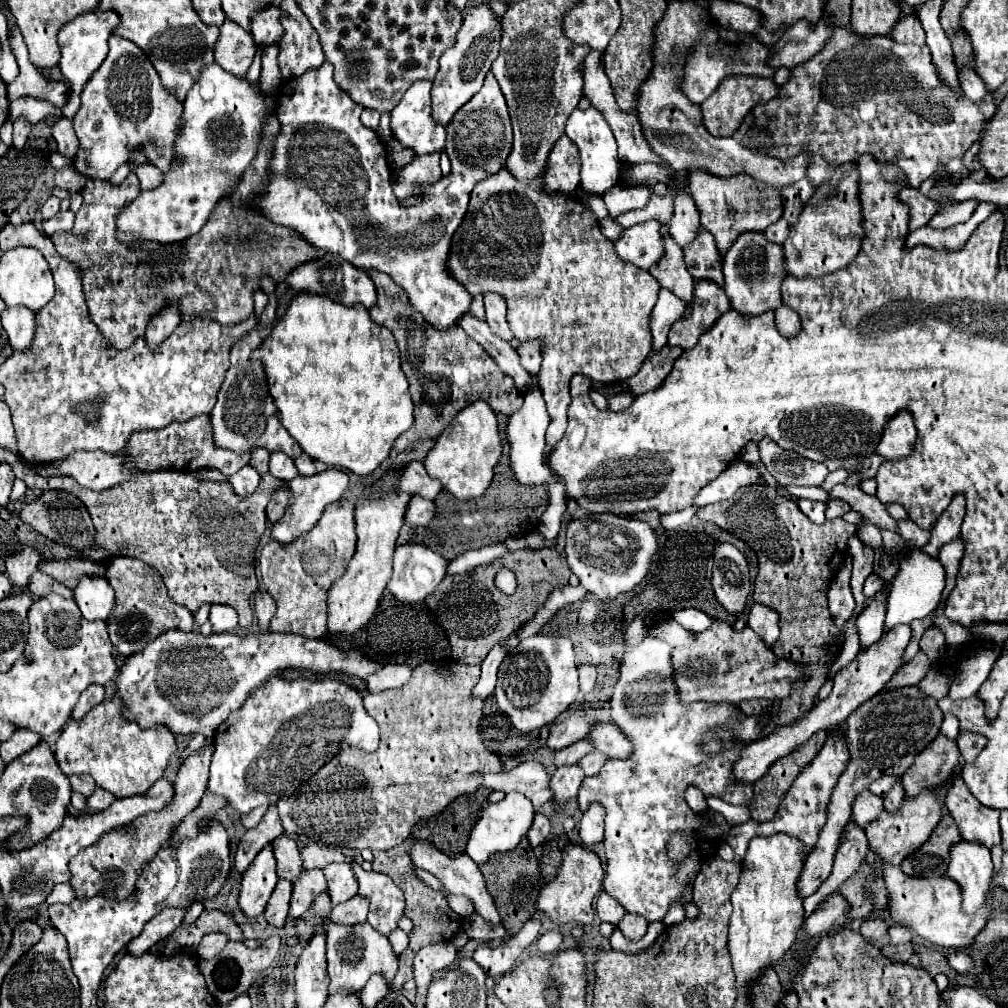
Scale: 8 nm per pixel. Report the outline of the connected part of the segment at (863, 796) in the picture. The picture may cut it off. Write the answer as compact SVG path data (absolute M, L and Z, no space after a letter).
M869 790L861 792L853 804L853 820L859 826L865 826L865 824L877 820L877 816L881 812L883 812L883 798Z

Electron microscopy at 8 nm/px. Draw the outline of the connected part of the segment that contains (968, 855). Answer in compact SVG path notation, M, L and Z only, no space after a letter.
M965 840L955 844L951 848L947 876L961 888L963 912L977 914L979 908L985 906L987 890L993 878L991 852L981 844L971 844Z

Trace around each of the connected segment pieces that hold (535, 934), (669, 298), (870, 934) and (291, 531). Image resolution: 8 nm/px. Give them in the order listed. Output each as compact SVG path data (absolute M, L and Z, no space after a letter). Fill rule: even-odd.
M531 918L515 936L507 940L505 946L495 948L495 950L487 946L479 946L473 954L473 960L485 970L487 976L509 972L513 968L513 962L521 956L521 952L539 938L539 930L541 930L541 920Z
M659 290L659 300L651 312L649 328L651 328L652 347L661 349L668 342L668 333L673 323L685 311L685 302L673 296L669 290ZM664 341L664 343L663 343Z
M869 918L869 920L863 920L861 926L859 926L859 934L863 938L867 938L869 942L875 942L875 940L883 940L887 936L887 924L881 920L881 918Z
M329 468L325 472L319 472L315 476L309 476L309 478L303 478L303 476L297 476L293 480L289 480L289 486L295 494L293 498L293 504L291 508L287 508L283 520L275 522L273 524L273 538L279 540L281 544L287 544L291 542L293 538L297 538L299 534L307 532L309 528L315 526L315 522L319 520L323 508L329 504L329 502L337 502L341 498L341 494L347 490L349 486L349 474L345 470L335 470L335 468Z

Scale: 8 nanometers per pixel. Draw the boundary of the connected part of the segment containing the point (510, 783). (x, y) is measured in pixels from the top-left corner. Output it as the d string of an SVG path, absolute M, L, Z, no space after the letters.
M523 762L513 770L497 772L497 774L479 774L483 786L489 790L503 790L503 792L521 792L531 800L535 808L549 802L549 774L543 764L539 762Z

